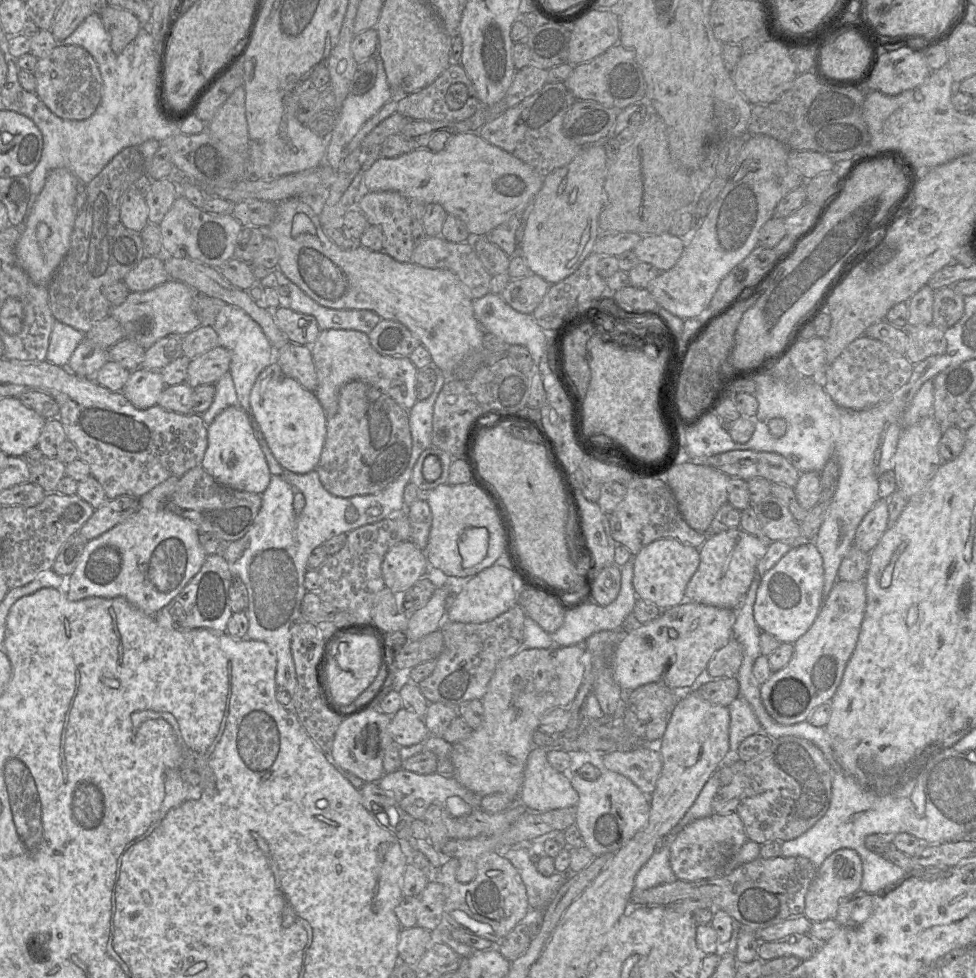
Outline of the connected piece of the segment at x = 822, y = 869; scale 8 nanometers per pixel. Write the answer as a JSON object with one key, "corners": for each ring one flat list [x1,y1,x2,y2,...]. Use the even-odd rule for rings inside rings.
{"corners":[[841,848,831,853,818,867,817,873,809,886,803,914,812,923,834,919,840,902,860,889,862,873,862,860,855,850]]}

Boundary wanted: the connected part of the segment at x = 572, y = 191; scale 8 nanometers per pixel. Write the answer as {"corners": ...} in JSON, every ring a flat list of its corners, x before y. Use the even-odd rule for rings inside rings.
{"corners":[[602,143,592,144,567,165,555,169,544,177,538,194,531,203,531,212,526,220,521,248,518,249,529,270,550,285,556,284,574,273,593,252,598,238,598,216,604,205,604,182,608,161]]}

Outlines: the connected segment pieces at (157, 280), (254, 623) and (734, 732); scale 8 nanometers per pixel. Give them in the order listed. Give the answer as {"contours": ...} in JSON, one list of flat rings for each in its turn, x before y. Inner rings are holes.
{"contours":[[[145,256,141,262,123,279,130,292,151,290,170,279,163,259,158,256]],[[438,371,432,394,425,400,417,401,409,411,413,441,411,456,405,471,388,487,376,494,343,498,330,494,323,487,316,470,307,474,285,470,280,476,272,475,267,489,261,494,262,505,250,530,242,538,225,543,221,553,217,553,227,561,232,575,239,576,247,588,249,603,245,612,249,627,246,638,264,641,274,650,278,689,286,690,291,699,297,684,291,639,293,629,304,621,301,604,307,592,304,578,308,571,308,558,313,549,334,536,347,534,361,526,379,522,392,513,406,510,404,490,411,481,418,458,431,446,434,404,448,378],[295,490,305,497,305,506,299,512,293,507]],[[737,697,727,708,730,714,729,747,731,751,737,751,740,743,747,737,764,733,752,707,743,697]]]}

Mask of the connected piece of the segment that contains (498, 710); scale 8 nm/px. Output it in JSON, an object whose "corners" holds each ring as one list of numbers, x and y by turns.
{"corners":[[582,644,554,646,547,649,521,648,515,655,501,660,483,696,483,721,471,735,452,744,451,762,454,777,467,789,483,797,494,793,504,793,518,798,524,780,524,770,529,753,534,749,532,734,538,729,541,718,554,708,568,708,580,687,583,675]]}

